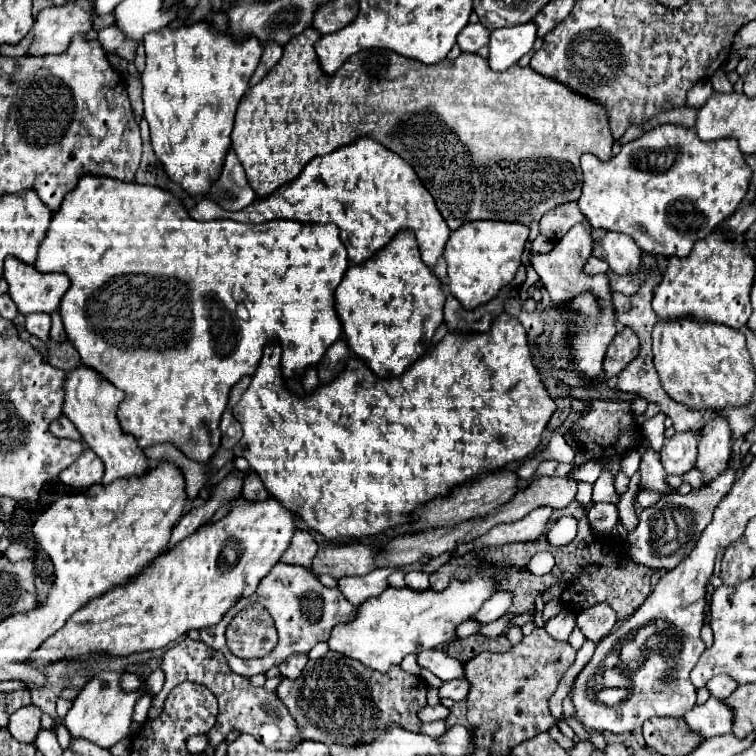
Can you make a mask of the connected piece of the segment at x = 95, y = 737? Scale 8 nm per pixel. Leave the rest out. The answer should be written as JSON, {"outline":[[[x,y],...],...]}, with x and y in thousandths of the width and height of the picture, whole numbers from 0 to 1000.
{"outline":[[[132,889],[127,892],[106,915],[106,921],[98,926],[95,937],[90,939],[90,944],[85,947],[85,960],[90,963],[93,974],[98,976],[114,976],[124,984],[130,984],[132,989],[146,989],[148,984],[164,979],[172,968],[172,958],[175,958],[175,944],[177,944],[177,934],[180,929],[196,918],[193,915],[193,894],[185,894],[185,910],[177,915],[164,915],[161,913],[161,892],[164,889]]]}

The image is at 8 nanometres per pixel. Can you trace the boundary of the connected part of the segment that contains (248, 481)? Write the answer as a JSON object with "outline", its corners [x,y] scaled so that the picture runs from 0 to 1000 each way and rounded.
{"outline":[[[325,624],[320,640],[320,659],[325,661],[349,661],[354,659],[354,648],[349,646],[344,630],[339,624]]]}

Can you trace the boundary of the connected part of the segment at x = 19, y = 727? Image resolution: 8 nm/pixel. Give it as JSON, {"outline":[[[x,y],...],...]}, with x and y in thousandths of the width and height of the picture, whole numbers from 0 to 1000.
{"outline":[[[45,931],[26,937],[13,947],[13,955],[11,955],[13,971],[29,981],[45,981],[45,974],[53,966],[53,944],[56,944],[53,937]]]}

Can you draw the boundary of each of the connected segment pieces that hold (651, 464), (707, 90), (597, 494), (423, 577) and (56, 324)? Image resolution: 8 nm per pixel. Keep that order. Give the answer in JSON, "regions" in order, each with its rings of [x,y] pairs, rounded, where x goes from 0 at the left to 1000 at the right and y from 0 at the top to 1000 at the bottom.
{"regions":[[[[854,590],[852,601],[849,601],[849,611],[847,611],[847,646],[849,648],[865,648],[865,651],[873,651],[873,653],[892,653],[894,646],[889,646],[884,638],[881,638],[881,624],[873,614],[873,601],[865,598],[860,590]]],[[[926,106],[923,111],[918,111],[918,116],[913,116],[910,135],[907,138],[918,140],[918,143],[926,143],[942,127],[942,122],[944,122],[942,119],[942,111],[937,106]]],[[[799,622],[799,624],[794,627],[794,632],[786,638],[783,661],[799,661],[799,664],[807,664],[807,667],[817,669],[820,656],[817,656],[815,648],[812,648],[812,630],[810,630],[804,622]]],[[[542,754],[537,759],[537,775],[540,778],[566,778],[569,775],[566,765],[569,765],[569,759],[563,759],[558,754]]],[[[69,413],[69,437],[66,437],[66,447],[74,450],[74,452],[82,452],[87,450],[87,439],[85,439],[85,429],[82,429],[82,421],[79,421],[79,413]]]]}

